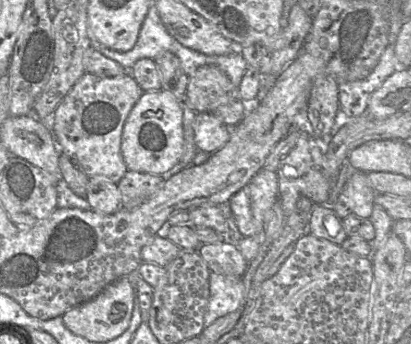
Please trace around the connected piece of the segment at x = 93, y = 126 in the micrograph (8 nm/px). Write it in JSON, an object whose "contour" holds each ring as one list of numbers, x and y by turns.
{"contour":[[85,72,56,107,50,120,50,129,60,151,70,157,88,177,100,176,117,184,127,171,121,154,123,126,143,92,130,72,111,78]]}

